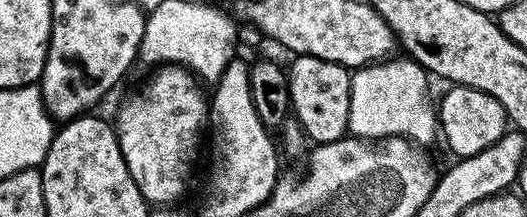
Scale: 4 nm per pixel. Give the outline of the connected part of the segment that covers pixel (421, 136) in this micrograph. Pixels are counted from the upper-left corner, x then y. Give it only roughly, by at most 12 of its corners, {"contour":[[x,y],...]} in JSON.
{"contour":[[408,56],[352,74],[349,133],[439,137],[430,78]]}

